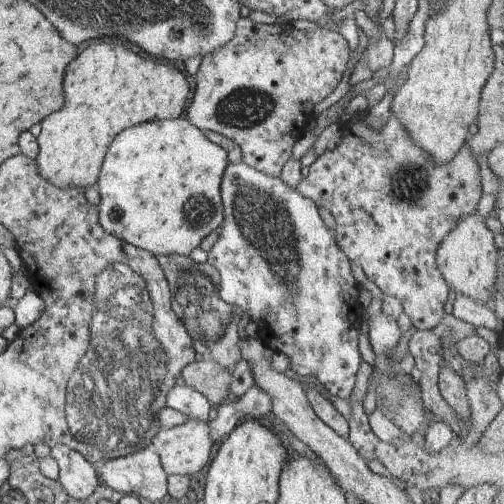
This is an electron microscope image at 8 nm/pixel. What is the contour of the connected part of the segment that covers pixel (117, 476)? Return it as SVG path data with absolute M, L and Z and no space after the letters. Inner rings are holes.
M152 446L125 457L108 459L108 462L99 463L97 466L100 480L122 494L138 494L140 498L146 498L152 503L168 498L167 492L167 472L163 469L161 458Z

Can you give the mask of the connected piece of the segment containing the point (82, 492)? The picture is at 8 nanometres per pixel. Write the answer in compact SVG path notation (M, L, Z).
M55 445L51 456L58 463L58 481L66 494L76 500L90 498L98 485L95 466L66 445Z

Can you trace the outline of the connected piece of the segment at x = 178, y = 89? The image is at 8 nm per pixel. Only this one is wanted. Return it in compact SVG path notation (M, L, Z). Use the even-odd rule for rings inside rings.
M92 42L86 50L72 60L64 76L64 102L60 110L50 113L41 122L41 132L37 137L39 153L35 158L38 174L60 189L68 187L86 187L97 182L99 172L108 147L117 134L130 127L148 121L177 119L186 111L186 100L190 86L186 80L187 73L170 61L160 64L158 60L146 60L124 48L122 42Z

